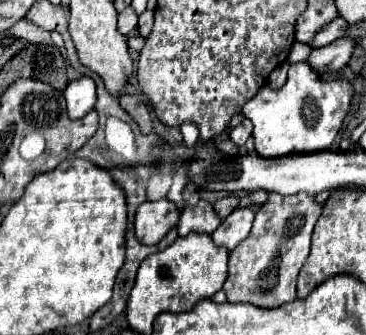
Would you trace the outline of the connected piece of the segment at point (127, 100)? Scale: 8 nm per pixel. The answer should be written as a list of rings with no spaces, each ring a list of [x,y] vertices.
[[[123,94],[123,96],[119,96],[119,106],[137,122],[141,134],[151,134],[153,132],[149,110],[147,110],[147,106],[141,98],[137,98],[133,94]]]

